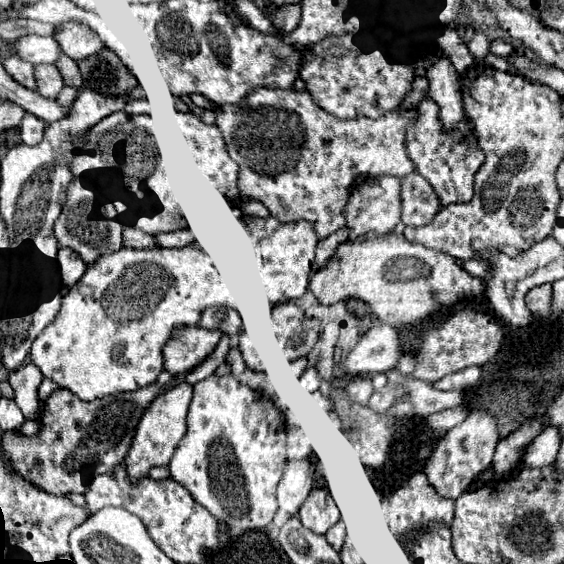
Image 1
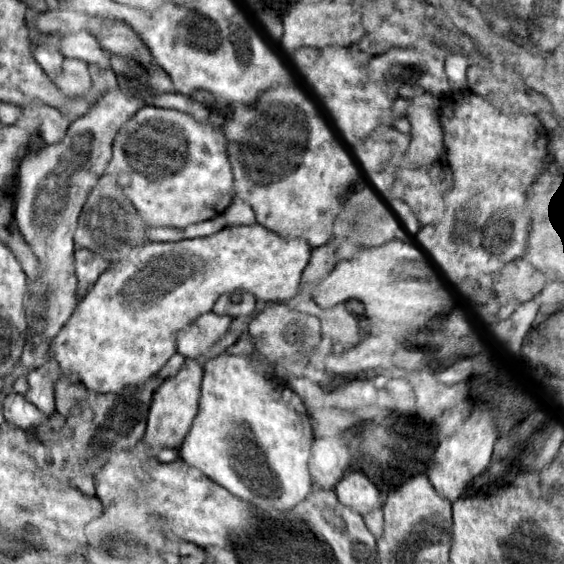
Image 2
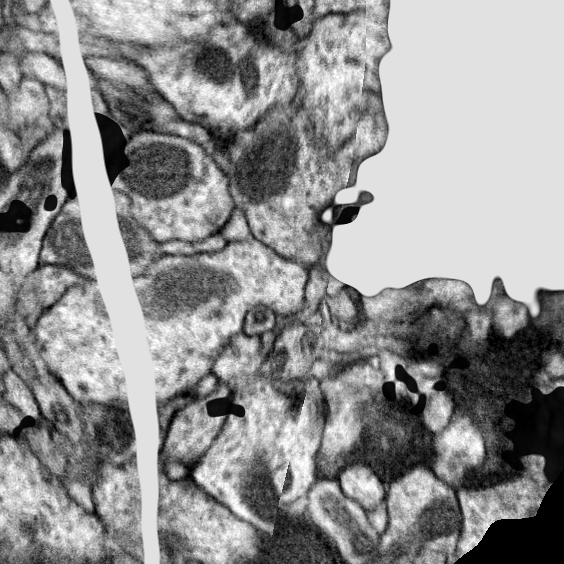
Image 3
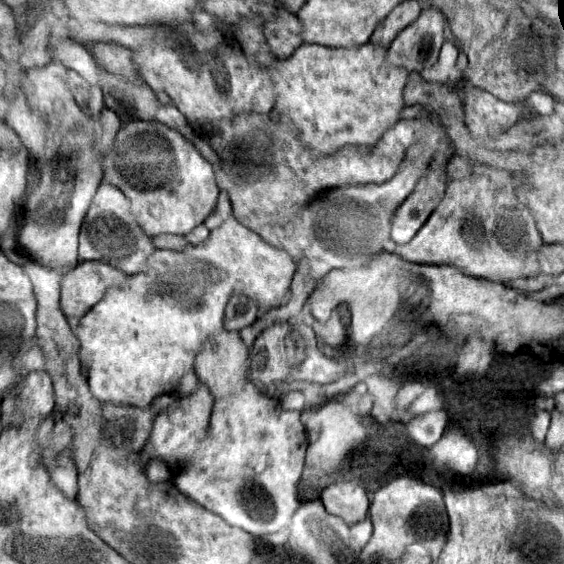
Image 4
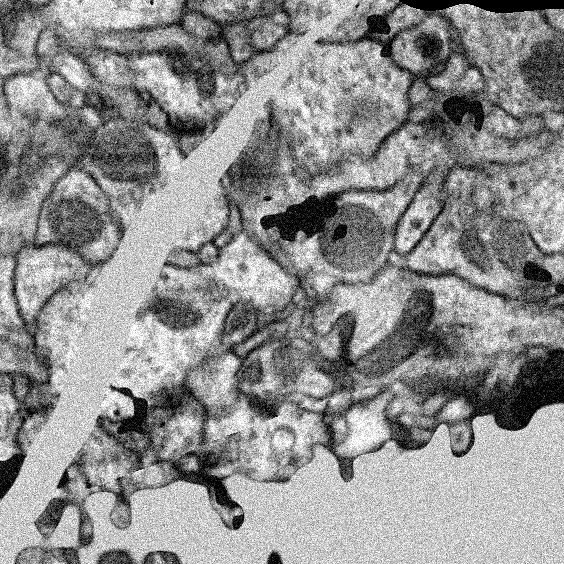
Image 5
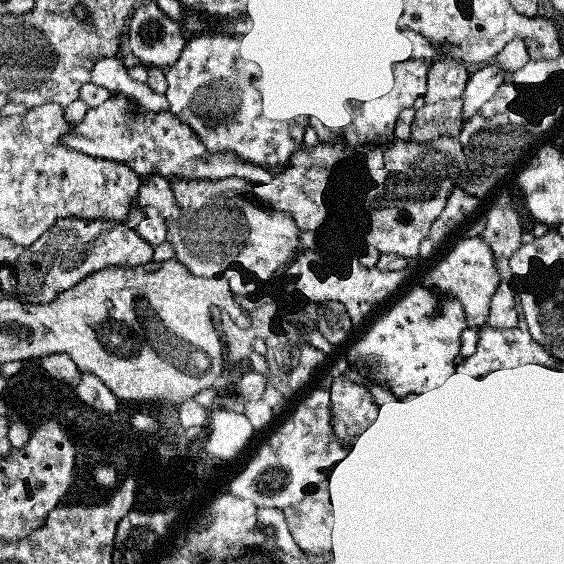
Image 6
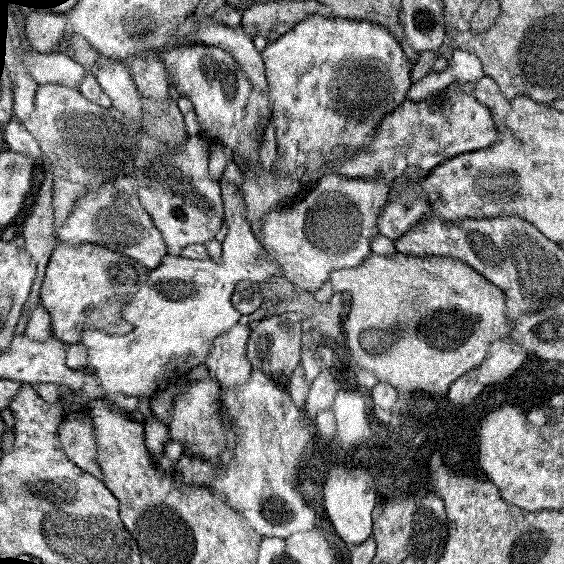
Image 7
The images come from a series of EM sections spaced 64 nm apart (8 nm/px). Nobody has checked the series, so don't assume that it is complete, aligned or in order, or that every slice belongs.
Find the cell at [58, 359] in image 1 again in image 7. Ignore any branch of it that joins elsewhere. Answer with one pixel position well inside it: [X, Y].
[185, 310]

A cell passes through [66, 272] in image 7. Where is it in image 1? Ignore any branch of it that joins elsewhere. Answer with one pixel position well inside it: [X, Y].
[73, 267]

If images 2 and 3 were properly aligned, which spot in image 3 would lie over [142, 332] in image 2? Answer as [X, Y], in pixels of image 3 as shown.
[169, 346]

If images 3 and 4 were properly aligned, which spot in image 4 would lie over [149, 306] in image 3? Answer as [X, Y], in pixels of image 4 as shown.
[141, 302]

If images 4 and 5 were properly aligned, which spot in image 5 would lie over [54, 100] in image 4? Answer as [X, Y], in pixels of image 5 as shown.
[36, 99]

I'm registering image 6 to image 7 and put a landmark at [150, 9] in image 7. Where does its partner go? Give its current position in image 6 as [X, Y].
[437, 19]

